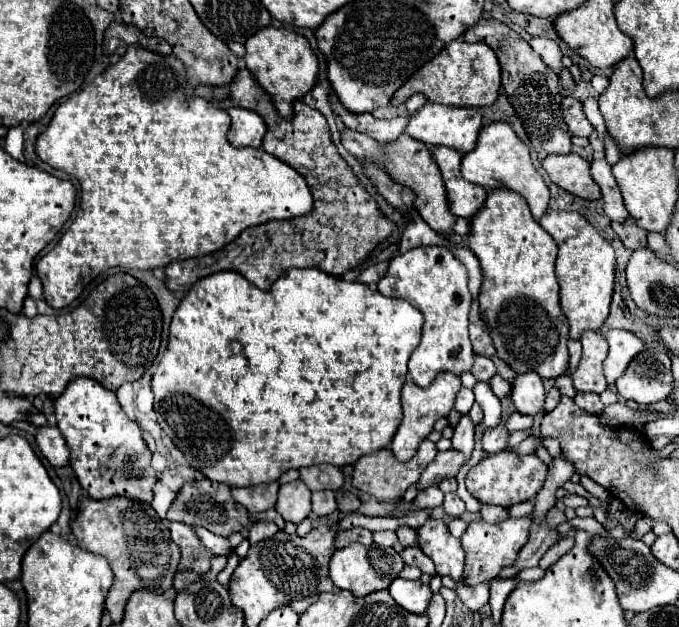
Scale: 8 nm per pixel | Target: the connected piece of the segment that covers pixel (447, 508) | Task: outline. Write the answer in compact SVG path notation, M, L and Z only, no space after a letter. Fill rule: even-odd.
M446 493L442 509L444 509L444 513L446 513L446 515L450 515L450 517L460 517L460 515L466 511L464 501L462 501L456 493Z

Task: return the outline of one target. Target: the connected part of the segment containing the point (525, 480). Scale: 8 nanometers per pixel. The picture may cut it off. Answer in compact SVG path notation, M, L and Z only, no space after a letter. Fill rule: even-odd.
M502 451L490 457L484 457L478 465L470 469L466 475L466 489L472 497L486 505L500 505L504 509L532 499L540 487L544 485L548 473L548 465L540 461L536 455L518 455L512 451Z

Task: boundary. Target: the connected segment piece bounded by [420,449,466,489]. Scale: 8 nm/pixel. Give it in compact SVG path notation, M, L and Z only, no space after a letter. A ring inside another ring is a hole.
M456 449L438 453L436 459L424 469L424 473L420 477L420 487L426 489L430 485L438 485L442 479L452 479L454 475L458 475L458 471L464 463L466 463L464 455Z

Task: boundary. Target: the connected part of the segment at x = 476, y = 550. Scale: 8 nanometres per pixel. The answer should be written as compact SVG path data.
M530 517L522 519L512 519L512 525L508 529L502 529L502 523L490 525L482 519L476 519L470 523L466 533L462 535L462 545L466 549L466 571L464 571L464 585L478 585L492 581L494 577L500 575L504 567L514 565L520 549L528 541L530 533Z

